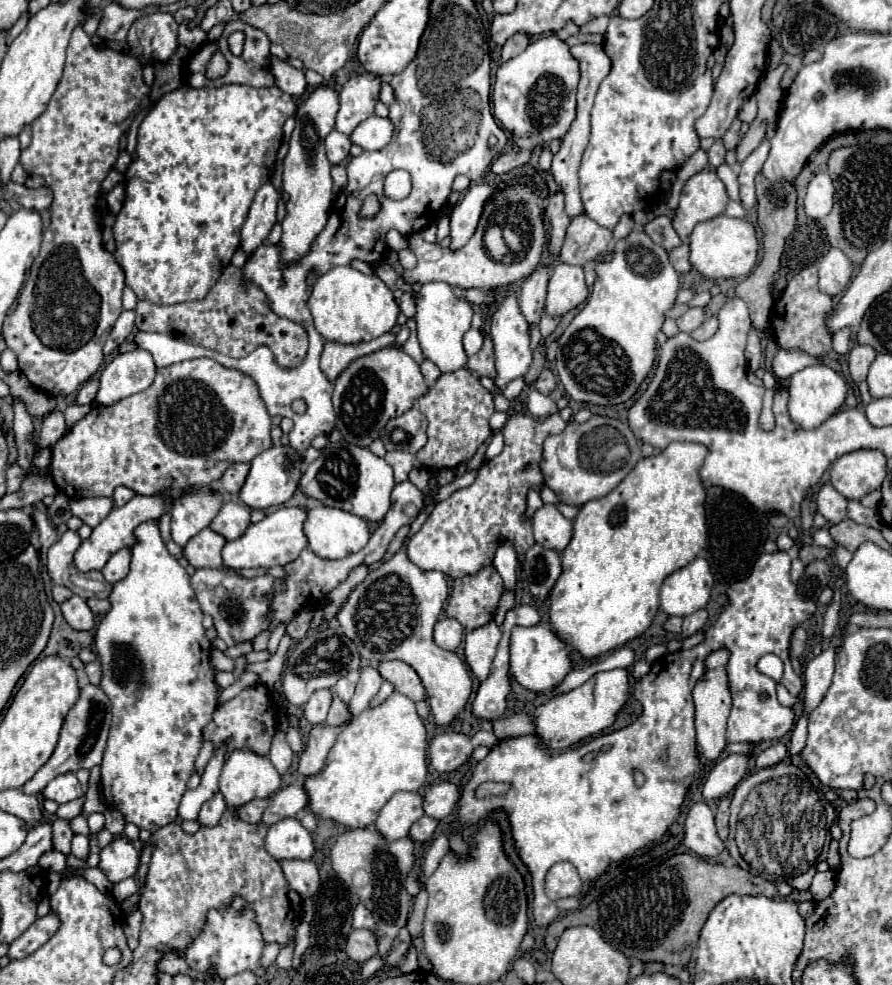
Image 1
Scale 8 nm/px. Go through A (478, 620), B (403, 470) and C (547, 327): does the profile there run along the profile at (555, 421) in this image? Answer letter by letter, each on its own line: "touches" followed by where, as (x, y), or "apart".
A: touches (472, 574)
B: apart
C: apart

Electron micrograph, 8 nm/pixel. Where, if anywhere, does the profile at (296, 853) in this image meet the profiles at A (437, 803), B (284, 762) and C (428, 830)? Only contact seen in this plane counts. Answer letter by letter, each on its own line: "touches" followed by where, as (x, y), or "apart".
A: apart
B: apart
C: apart

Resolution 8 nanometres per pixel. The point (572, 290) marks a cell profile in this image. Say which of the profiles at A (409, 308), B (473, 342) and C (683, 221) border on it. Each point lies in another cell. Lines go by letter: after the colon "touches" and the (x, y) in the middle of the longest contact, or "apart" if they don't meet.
A: apart
B: apart
C: apart

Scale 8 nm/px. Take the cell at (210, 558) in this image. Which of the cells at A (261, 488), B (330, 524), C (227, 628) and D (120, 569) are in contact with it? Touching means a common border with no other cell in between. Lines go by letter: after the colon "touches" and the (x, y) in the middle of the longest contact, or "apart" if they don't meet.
A: apart
B: apart
C: touches (211, 568)
D: apart

